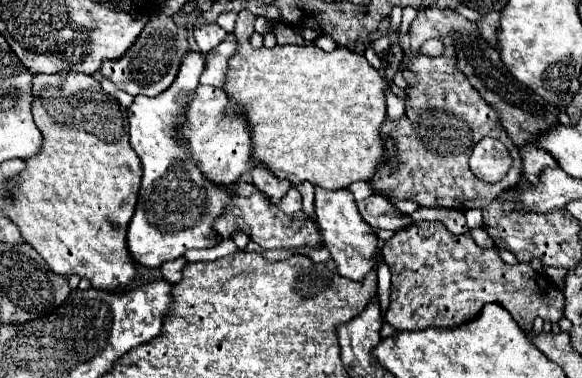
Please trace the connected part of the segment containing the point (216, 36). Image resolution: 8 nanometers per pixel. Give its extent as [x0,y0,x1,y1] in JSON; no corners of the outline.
[194,23,226,55]

